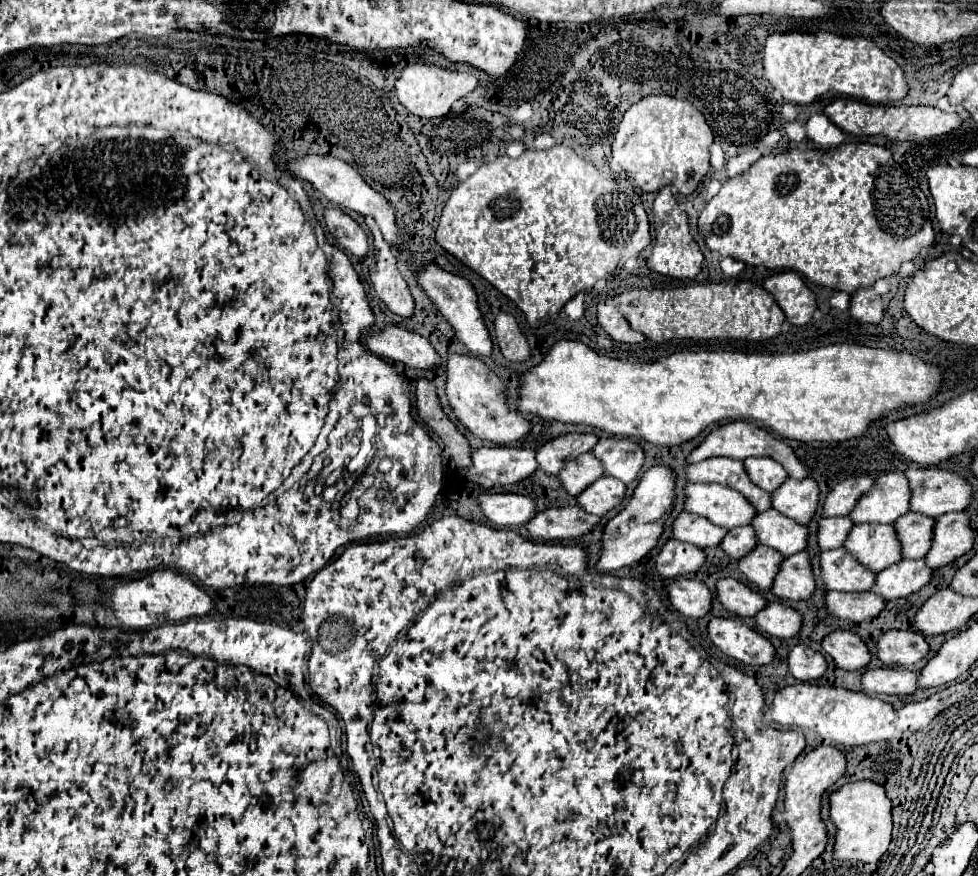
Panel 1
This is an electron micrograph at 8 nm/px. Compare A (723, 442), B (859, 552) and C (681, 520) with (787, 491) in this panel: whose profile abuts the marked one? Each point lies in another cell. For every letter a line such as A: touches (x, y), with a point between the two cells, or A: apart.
A: touches (797, 478)
B: apart
C: apart

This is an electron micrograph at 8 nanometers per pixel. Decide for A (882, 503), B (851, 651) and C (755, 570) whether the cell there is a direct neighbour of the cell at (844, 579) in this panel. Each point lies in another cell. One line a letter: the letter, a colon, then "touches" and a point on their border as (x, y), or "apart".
A: apart
B: apart
C: apart

